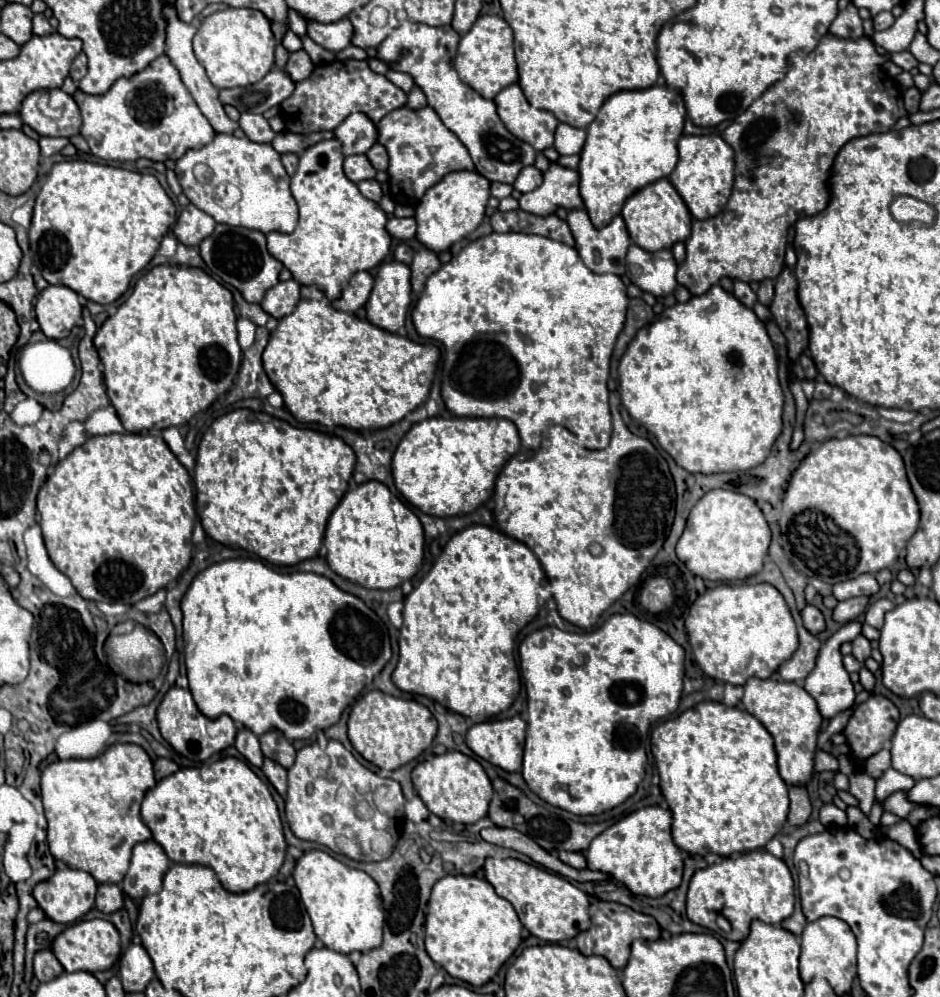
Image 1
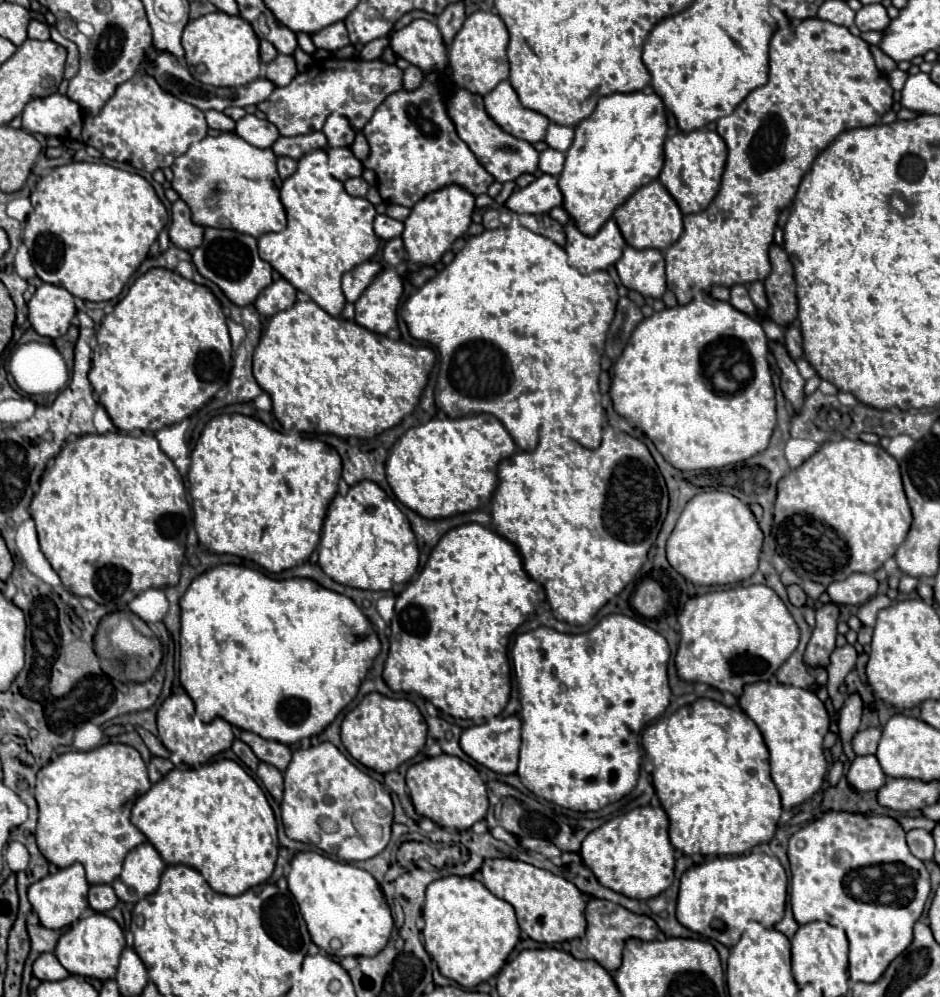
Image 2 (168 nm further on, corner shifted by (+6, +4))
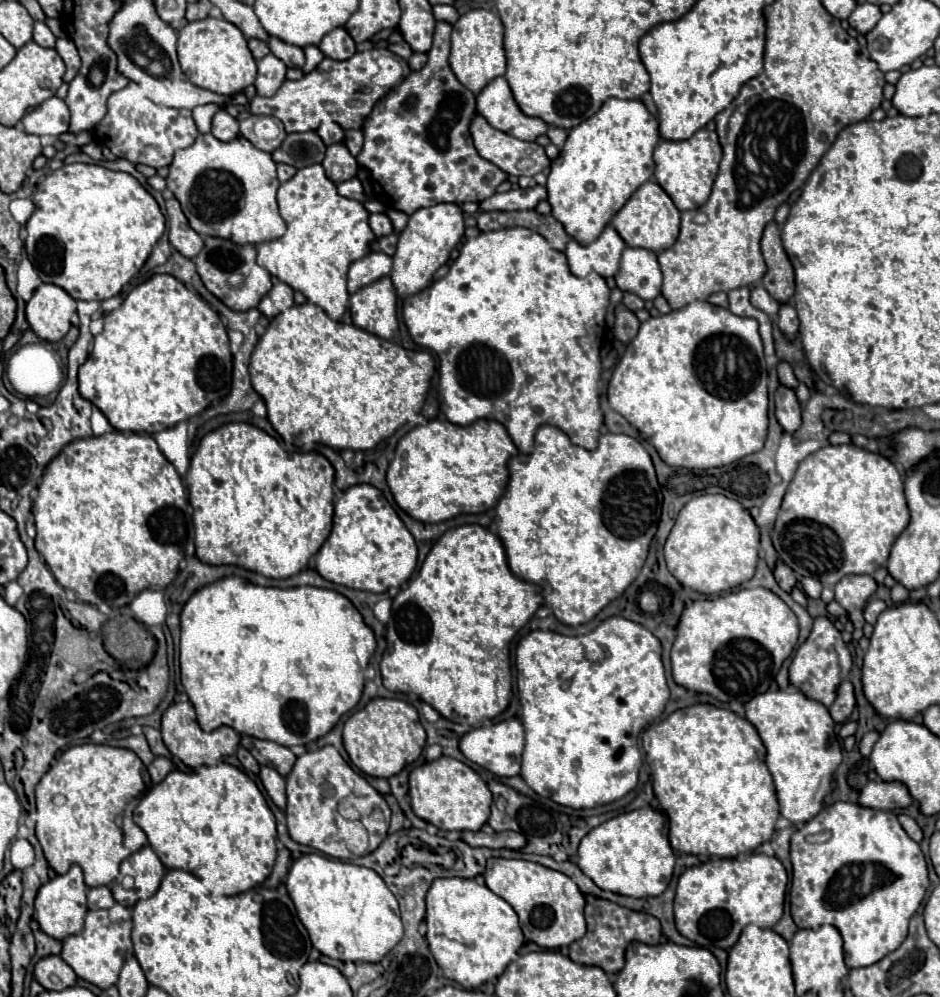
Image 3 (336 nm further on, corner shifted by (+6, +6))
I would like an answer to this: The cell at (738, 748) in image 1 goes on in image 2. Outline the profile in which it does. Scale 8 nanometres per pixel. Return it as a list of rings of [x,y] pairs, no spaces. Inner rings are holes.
[[[701,698],[695,704],[679,708],[675,714],[651,724],[641,744],[653,764],[653,786],[669,816],[669,840],[683,854],[745,854],[775,834],[783,812],[781,796],[769,774],[769,750],[757,724],[739,708]]]

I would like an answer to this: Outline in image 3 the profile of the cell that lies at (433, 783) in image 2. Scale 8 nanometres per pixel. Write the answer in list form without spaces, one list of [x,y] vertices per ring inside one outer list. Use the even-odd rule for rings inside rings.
[[[441,756],[435,762],[425,762],[423,766],[417,766],[411,774],[409,774],[409,796],[411,796],[411,806],[413,812],[423,818],[425,822],[441,828],[441,830],[481,830],[481,826],[487,822],[489,812],[491,812],[491,792],[487,788],[487,784],[481,780],[481,776],[471,770],[467,764],[455,760],[455,758],[447,758]]]

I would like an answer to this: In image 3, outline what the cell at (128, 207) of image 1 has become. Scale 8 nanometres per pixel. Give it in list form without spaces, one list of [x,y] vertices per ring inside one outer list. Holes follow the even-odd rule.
[[[67,164],[51,172],[33,194],[35,212],[27,220],[27,258],[43,282],[63,288],[75,300],[107,300],[141,270],[151,248],[165,232],[165,216],[155,198],[125,172],[113,172],[99,164]]]

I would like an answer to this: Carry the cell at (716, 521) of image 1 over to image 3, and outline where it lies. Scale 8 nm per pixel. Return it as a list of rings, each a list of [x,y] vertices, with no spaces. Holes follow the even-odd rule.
[[[703,494],[687,502],[671,528],[671,534],[665,542],[665,562],[669,572],[679,580],[681,586],[687,586],[701,594],[721,594],[725,590],[737,588],[743,582],[749,582],[755,574],[759,554],[759,528],[753,522],[751,514],[731,498],[723,494]]]

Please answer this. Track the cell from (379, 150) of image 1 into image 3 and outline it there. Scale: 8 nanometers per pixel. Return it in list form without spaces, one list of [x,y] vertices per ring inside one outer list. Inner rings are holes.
[[[345,130],[345,140],[343,144],[347,146],[347,150],[357,156],[361,152],[361,146],[363,146],[363,132],[361,130]]]

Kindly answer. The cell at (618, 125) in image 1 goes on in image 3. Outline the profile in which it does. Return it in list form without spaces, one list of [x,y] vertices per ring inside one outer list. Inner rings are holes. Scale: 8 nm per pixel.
[[[609,98],[597,114],[569,130],[567,142],[559,156],[551,162],[551,172],[547,176],[547,202],[551,206],[551,216],[557,218],[565,232],[577,240],[581,246],[593,242],[597,234],[611,222],[611,218],[623,208],[629,196],[653,176],[653,150],[659,142],[659,122],[647,112],[641,100],[619,100]]]

